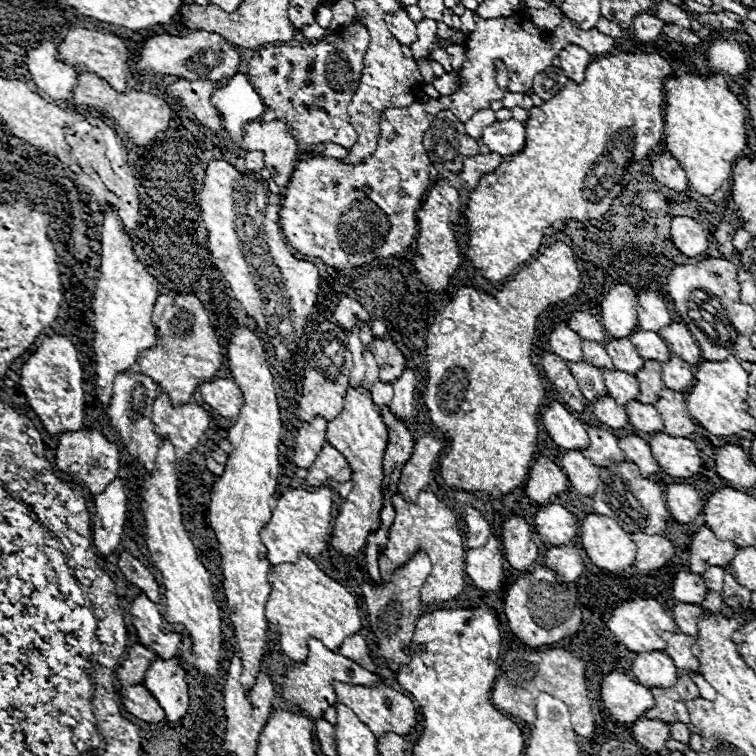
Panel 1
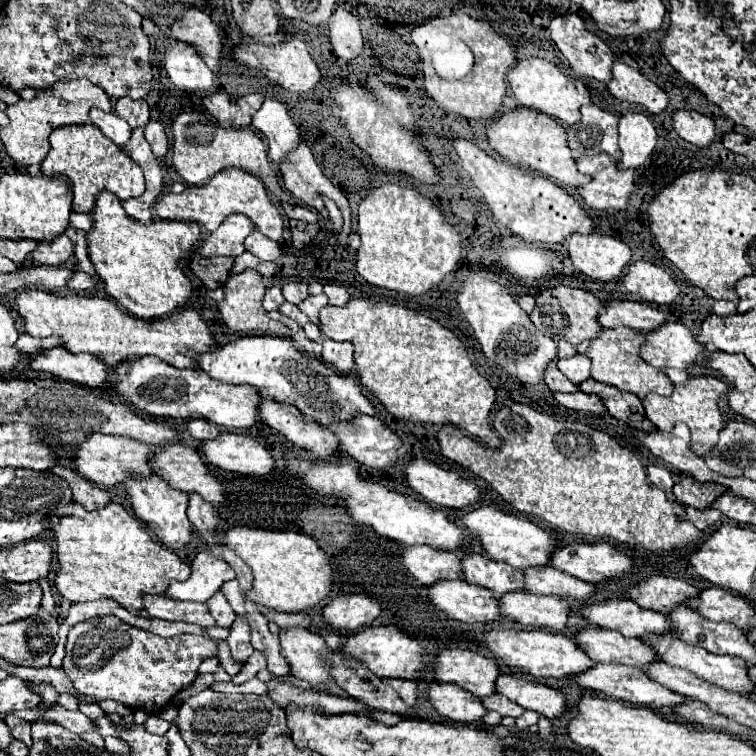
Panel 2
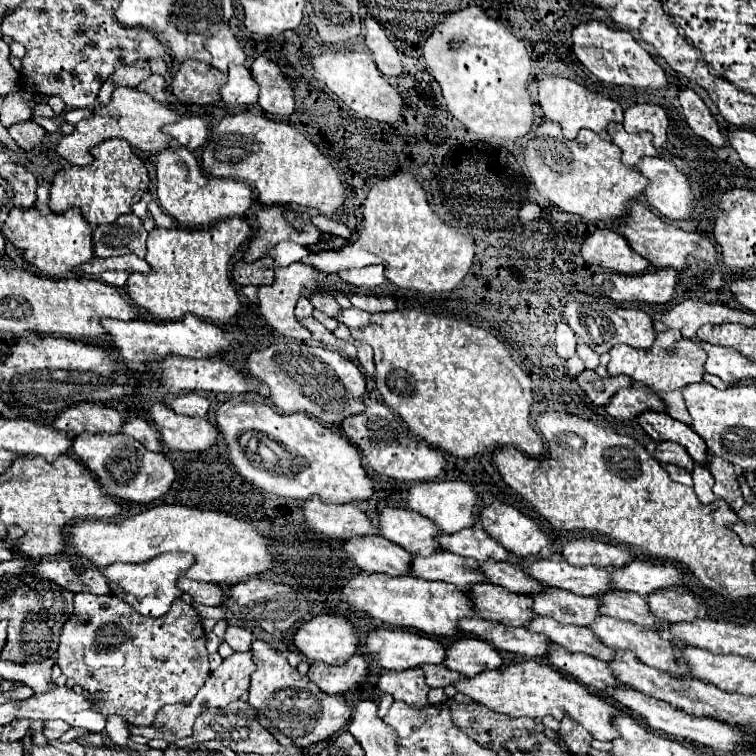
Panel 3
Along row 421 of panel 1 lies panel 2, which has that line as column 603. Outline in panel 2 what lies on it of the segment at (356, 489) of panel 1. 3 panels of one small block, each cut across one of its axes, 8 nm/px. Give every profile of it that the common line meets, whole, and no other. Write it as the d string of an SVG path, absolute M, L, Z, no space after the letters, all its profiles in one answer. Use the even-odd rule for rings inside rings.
M626 326L604 330L598 338L594 338L590 342L590 348L586 350L586 354L592 360L592 378L598 382L604 382L604 384L612 384L618 390L632 392L638 398L644 398L650 392L656 392L660 396L672 394L674 384L670 382L670 378L662 370L648 366L648 362L644 362L640 358L642 344L644 344L644 332L636 332L636 330L626 328Z

